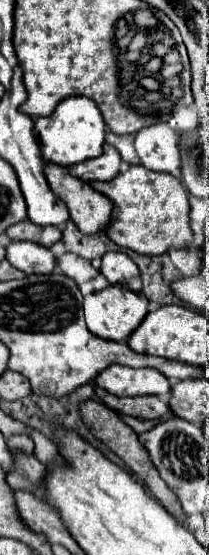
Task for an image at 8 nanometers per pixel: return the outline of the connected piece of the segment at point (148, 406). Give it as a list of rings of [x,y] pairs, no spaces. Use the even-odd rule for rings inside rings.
[[[94,386],[94,392],[108,408],[118,410],[128,416],[134,416],[134,418],[140,418],[140,420],[156,420],[168,412],[168,404],[160,396],[120,398],[120,396],[108,394],[104,388],[98,388],[98,386]]]

